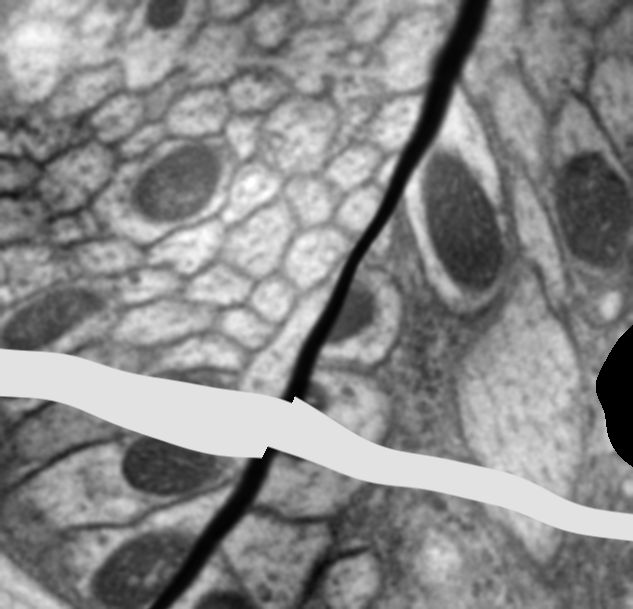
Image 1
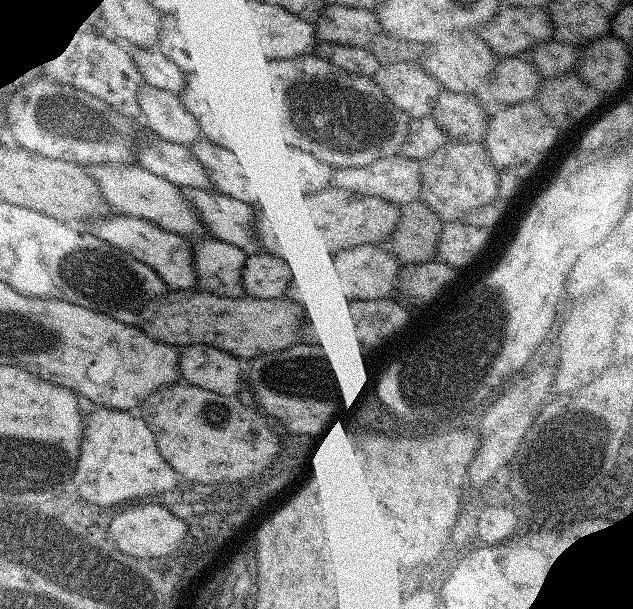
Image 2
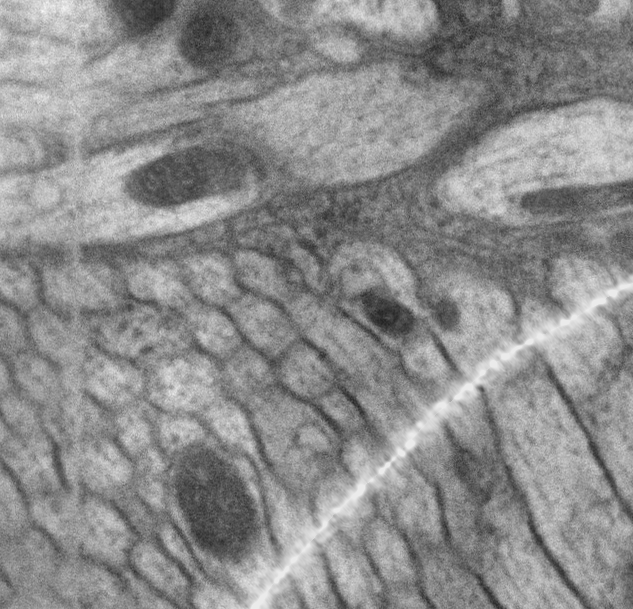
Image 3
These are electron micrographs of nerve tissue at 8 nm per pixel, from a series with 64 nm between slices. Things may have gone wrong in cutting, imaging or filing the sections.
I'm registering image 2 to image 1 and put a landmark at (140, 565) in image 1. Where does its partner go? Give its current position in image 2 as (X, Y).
(10, 329)

